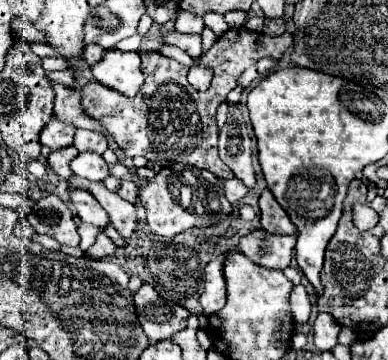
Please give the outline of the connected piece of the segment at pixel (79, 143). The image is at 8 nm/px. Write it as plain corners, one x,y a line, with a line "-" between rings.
76,129
76,135
74,135
74,147
78,151
96,151
96,153
104,153
108,143
106,143
106,137
102,133
96,133
96,131
86,131
86,129

